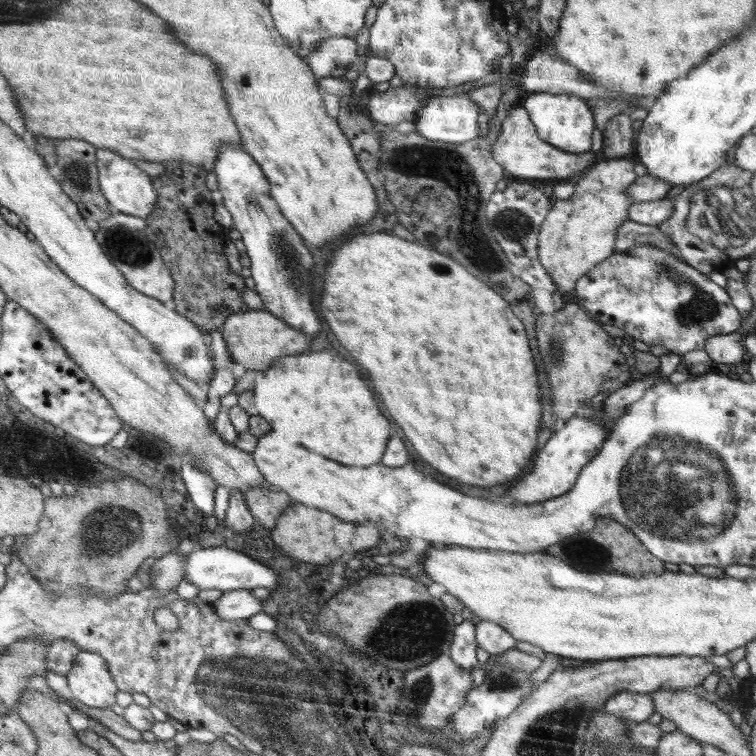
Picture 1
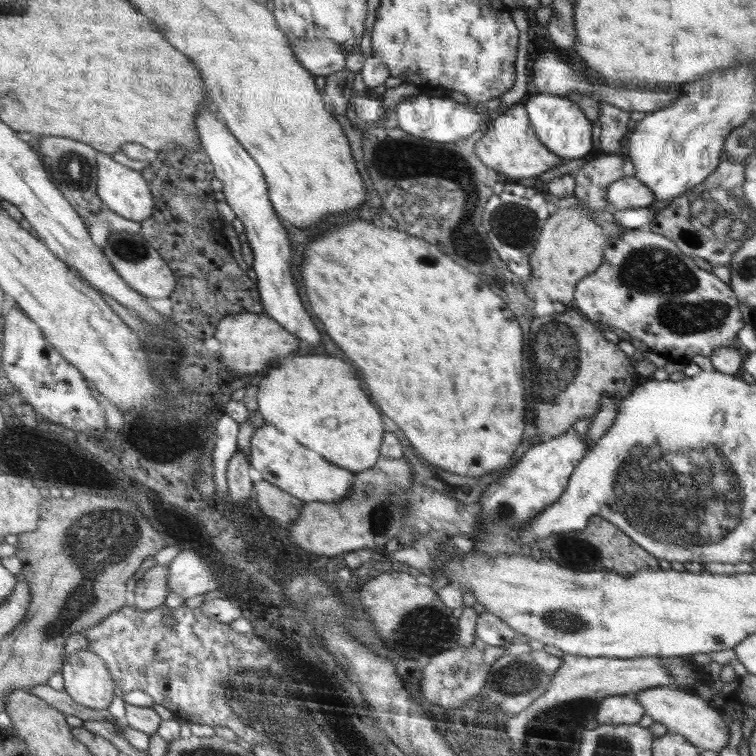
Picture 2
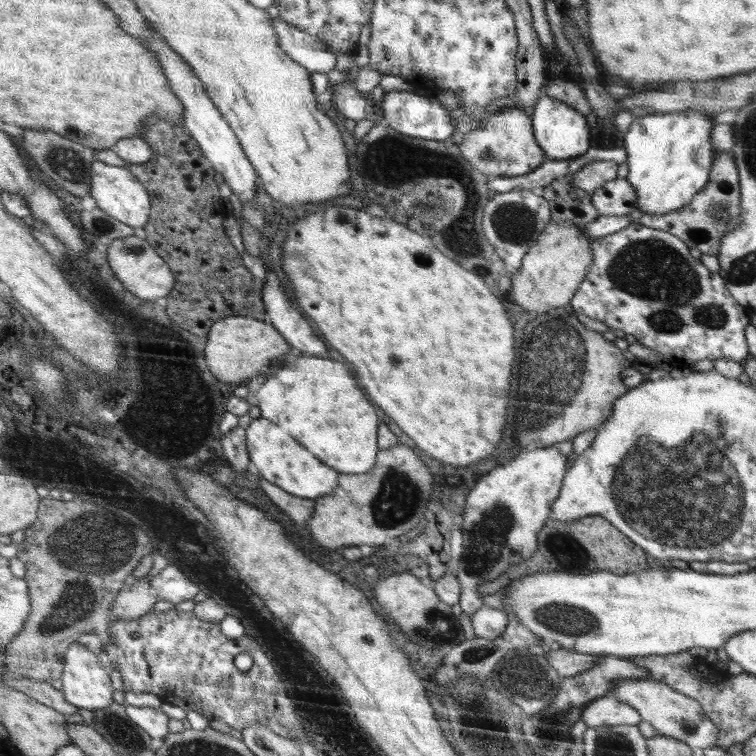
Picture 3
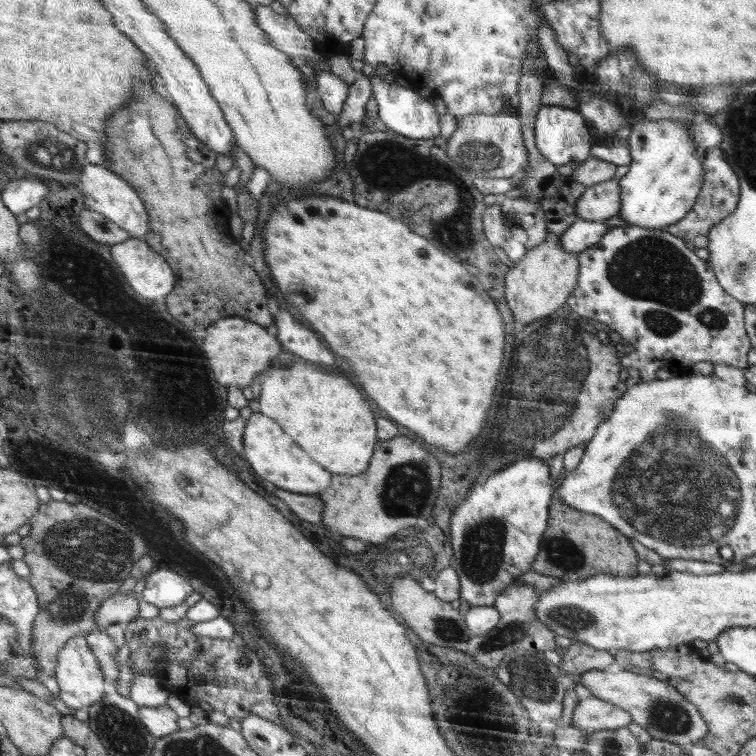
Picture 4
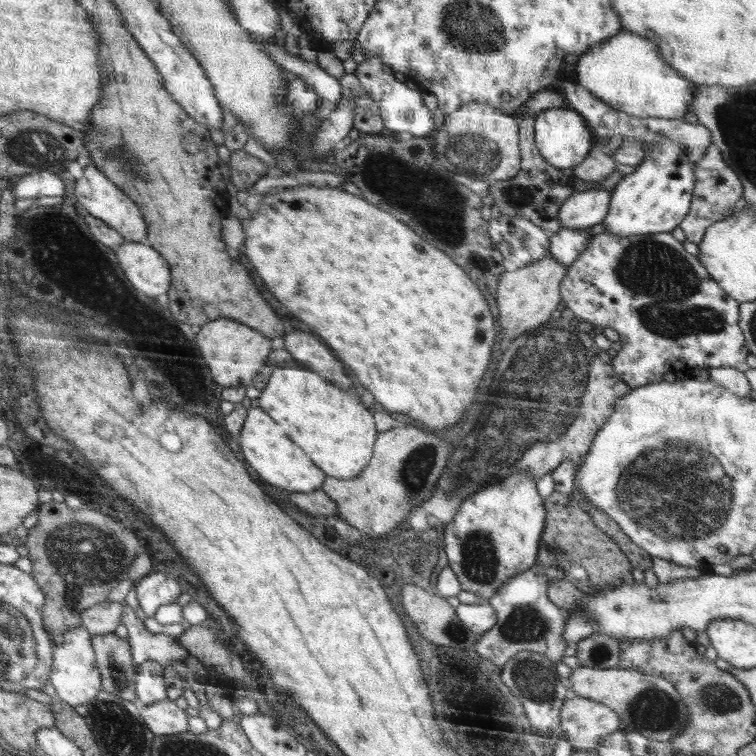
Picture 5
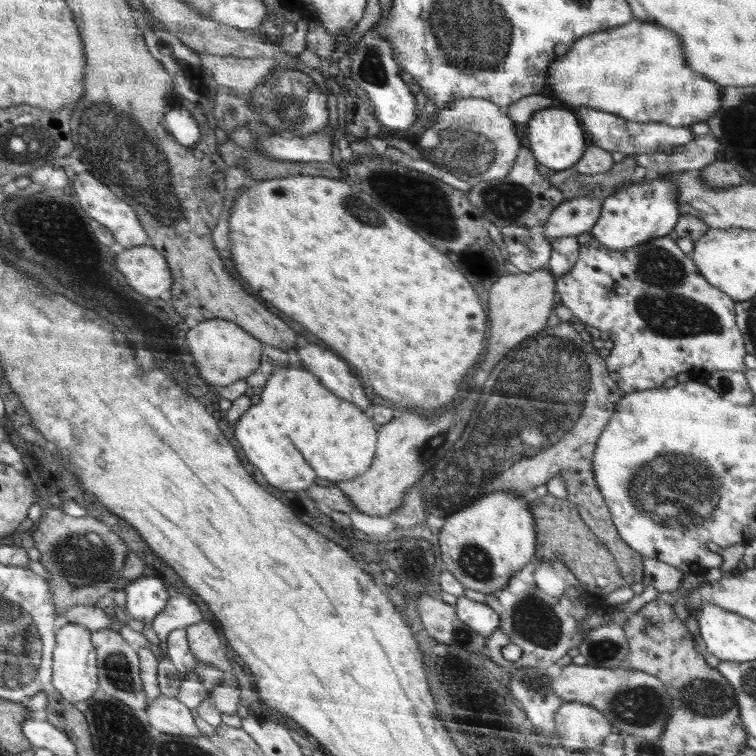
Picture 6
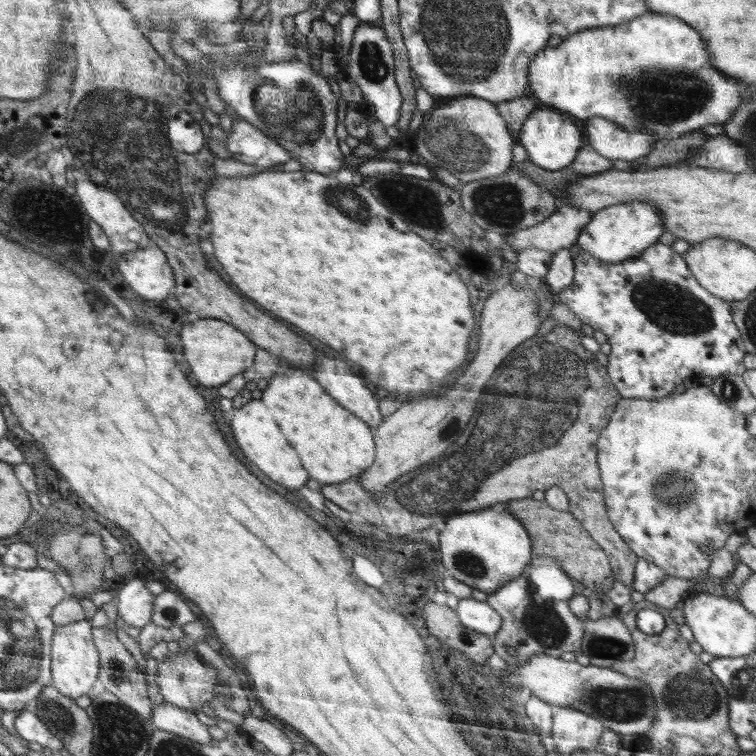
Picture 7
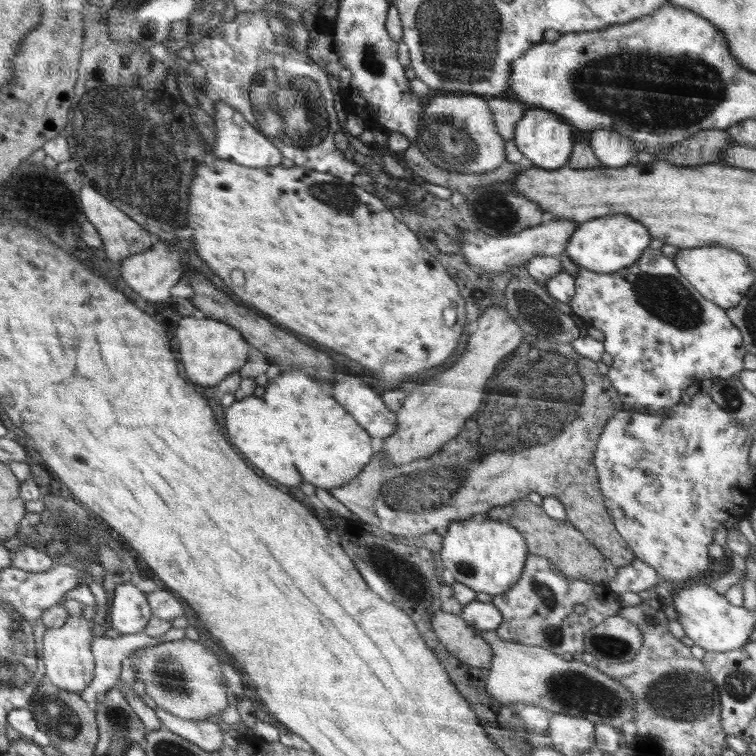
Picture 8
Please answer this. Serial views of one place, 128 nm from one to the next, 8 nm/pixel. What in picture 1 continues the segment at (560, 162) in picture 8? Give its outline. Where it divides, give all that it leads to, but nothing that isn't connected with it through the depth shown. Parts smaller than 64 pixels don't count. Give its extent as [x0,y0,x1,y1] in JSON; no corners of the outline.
[522,93,594,154]

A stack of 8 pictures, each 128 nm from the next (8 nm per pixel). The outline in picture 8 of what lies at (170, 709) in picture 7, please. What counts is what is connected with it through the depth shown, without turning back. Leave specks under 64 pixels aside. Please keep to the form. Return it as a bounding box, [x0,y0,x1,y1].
[155,707,224,752]

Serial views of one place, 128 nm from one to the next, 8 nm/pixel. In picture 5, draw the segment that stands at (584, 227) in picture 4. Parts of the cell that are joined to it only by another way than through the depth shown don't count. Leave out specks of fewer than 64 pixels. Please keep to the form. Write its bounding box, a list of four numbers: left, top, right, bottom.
[548,228,592,266]

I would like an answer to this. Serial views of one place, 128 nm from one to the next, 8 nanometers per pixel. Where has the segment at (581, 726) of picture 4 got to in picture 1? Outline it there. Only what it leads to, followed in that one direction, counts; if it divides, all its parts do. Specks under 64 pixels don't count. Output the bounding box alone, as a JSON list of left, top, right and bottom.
[603,692,655,724]

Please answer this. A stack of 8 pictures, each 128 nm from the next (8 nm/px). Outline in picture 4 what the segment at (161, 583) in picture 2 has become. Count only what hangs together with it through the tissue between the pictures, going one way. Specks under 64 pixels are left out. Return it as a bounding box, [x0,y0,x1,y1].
[95,592,139,631]

